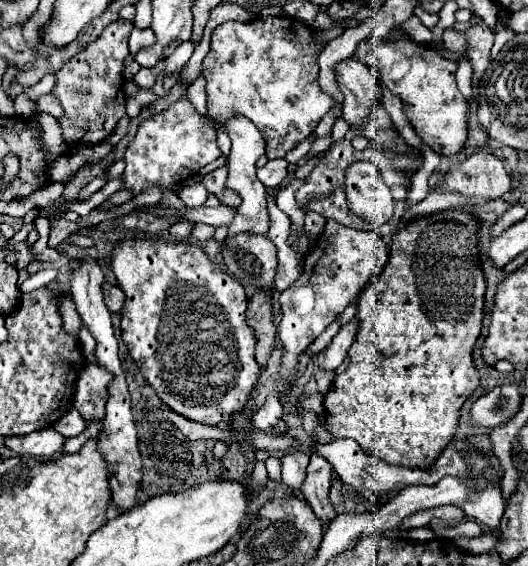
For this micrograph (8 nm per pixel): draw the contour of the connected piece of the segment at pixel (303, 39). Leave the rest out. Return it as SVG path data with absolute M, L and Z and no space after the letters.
M262 16L252 22L224 22L214 28L210 38L210 52L202 62L202 76L206 78L206 120L216 126L228 118L244 116L256 124L264 142L266 158L284 158L294 146L310 136L320 118L334 106L334 100L326 96L318 86L318 54L320 46L308 40L308 26L300 22L264 22Z

